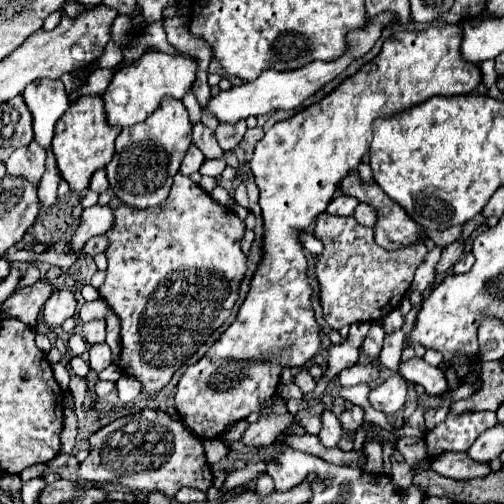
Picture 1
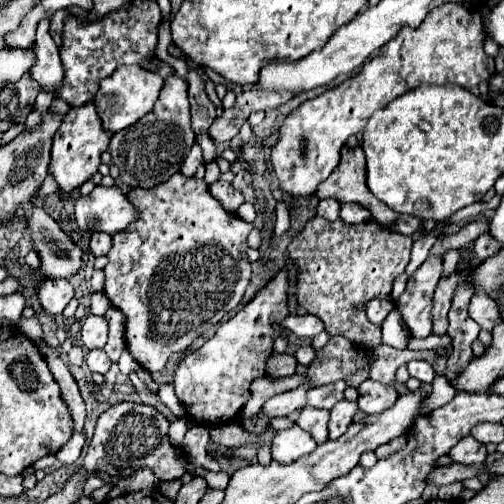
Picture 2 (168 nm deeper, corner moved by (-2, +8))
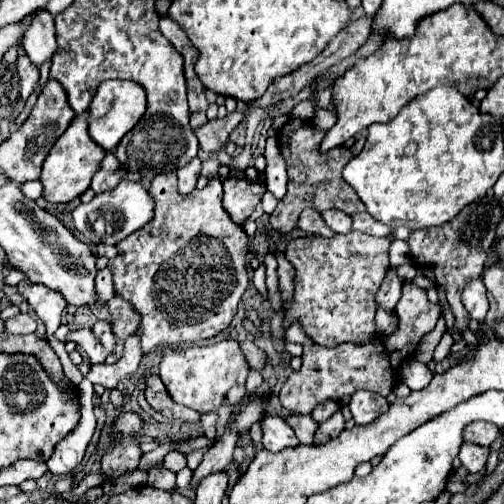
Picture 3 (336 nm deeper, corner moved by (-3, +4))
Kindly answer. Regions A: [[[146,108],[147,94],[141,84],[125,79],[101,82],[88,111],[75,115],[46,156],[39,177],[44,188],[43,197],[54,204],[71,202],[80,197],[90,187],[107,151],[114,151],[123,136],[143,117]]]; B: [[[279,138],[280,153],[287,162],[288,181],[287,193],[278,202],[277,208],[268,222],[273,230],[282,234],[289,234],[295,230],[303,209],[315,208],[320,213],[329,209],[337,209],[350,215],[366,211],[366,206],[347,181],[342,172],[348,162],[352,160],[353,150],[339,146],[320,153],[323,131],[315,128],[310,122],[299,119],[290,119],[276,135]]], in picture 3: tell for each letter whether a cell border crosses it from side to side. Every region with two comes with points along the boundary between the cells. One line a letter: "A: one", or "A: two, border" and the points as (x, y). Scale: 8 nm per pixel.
A: two, border (88, 111), (87, 133), (106, 151)
B: one

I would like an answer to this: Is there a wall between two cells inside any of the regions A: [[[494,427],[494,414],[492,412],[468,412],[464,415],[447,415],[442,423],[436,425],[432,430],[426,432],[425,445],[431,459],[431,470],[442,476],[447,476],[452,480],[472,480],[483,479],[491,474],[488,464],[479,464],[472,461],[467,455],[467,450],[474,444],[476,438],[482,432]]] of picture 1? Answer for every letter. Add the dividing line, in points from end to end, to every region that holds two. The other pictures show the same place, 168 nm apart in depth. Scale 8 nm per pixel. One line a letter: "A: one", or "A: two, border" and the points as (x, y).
A: two, border (466, 453), (444, 452), (432, 456)

